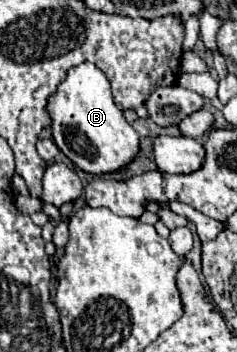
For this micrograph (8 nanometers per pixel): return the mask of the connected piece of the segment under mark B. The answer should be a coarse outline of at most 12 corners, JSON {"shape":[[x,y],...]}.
{"shape":[[94,63],[48,97],[52,139],[82,171],[128,165],[138,133]]}

